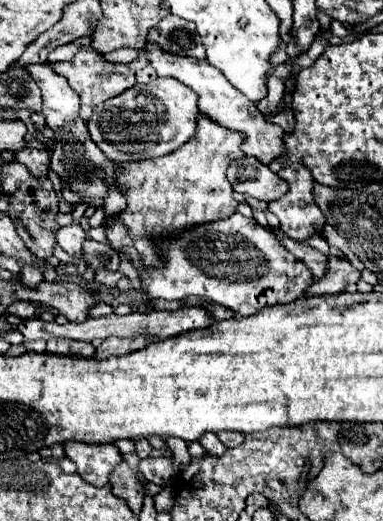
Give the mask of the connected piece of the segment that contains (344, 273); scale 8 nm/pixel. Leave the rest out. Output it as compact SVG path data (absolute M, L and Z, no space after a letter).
M329 257L327 275L321 281L315 281L307 295L333 295L345 291L347 283L357 283L361 279L361 271L355 269L347 257Z

